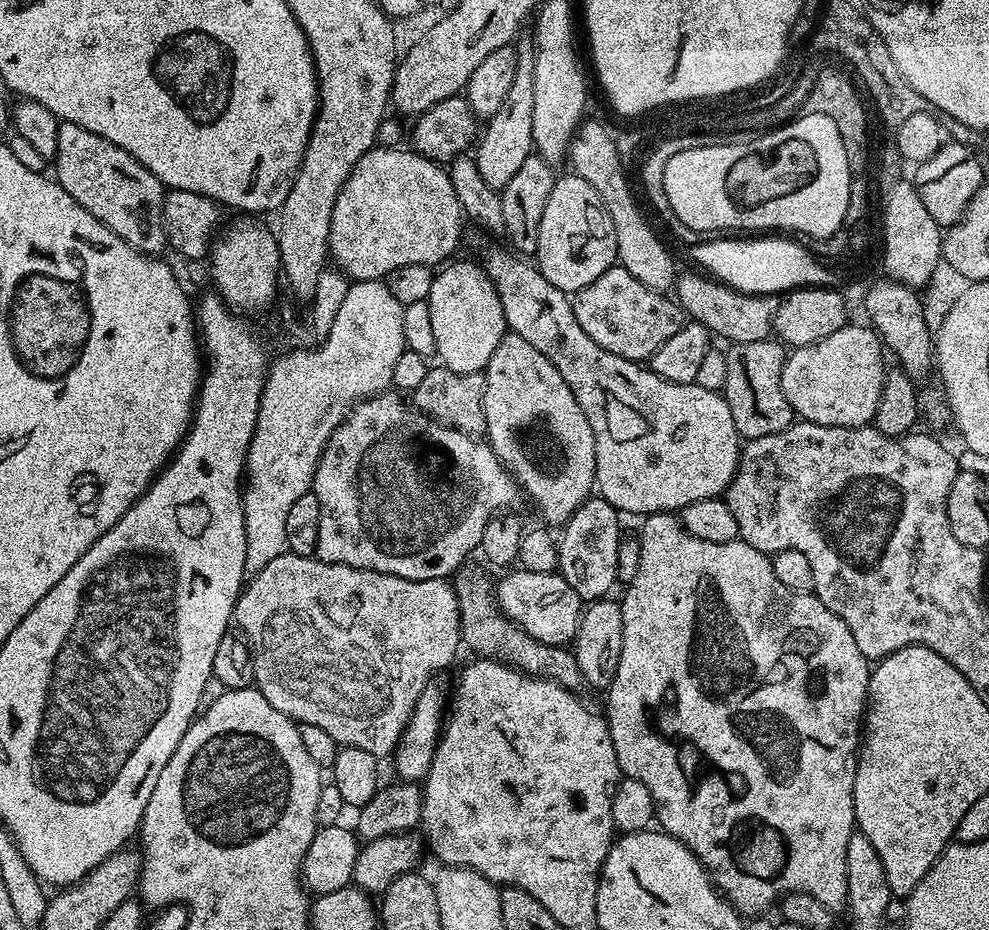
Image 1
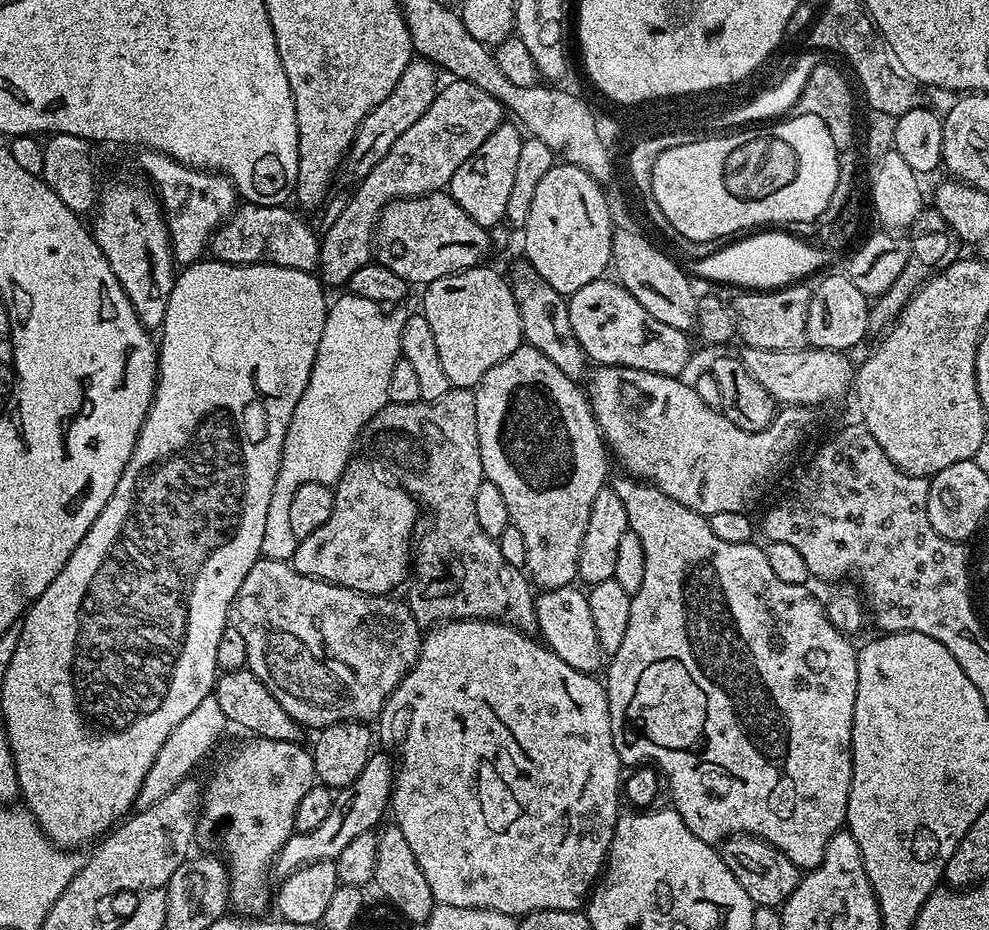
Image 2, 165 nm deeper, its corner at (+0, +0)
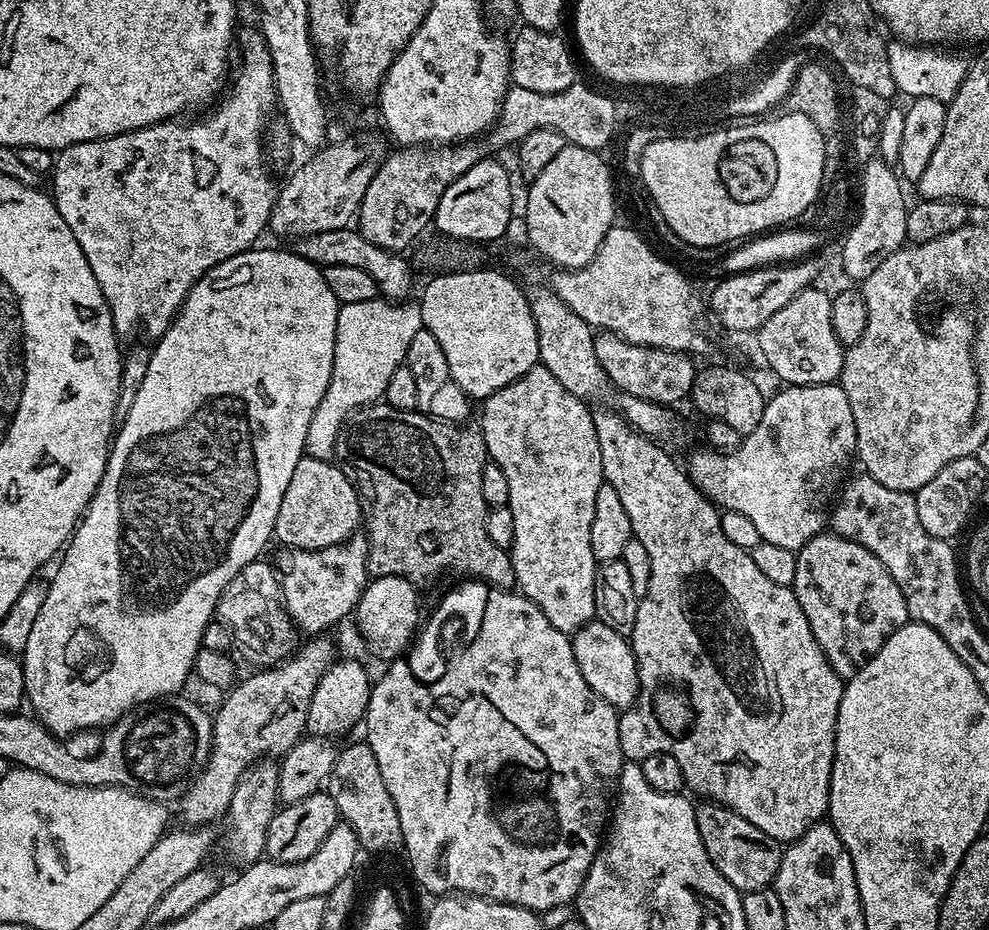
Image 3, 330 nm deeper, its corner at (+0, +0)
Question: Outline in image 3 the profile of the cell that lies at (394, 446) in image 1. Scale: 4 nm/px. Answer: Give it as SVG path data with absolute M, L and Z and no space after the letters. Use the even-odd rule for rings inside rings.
M364 534L351 536L343 544L326 546L318 550L281 547L278 579L284 608L292 617L292 623L301 633L324 634L327 628L339 620L353 615L367 587L368 537Z

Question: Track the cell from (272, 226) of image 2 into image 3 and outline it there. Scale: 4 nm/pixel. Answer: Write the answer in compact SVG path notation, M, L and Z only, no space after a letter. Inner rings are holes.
M355 227L326 230L322 234L310 234L299 237L295 241L294 251L311 264L319 264L321 269L330 266L358 266L358 270L366 270L370 278L374 278L379 295L385 300L404 302L409 299L408 291L412 288L412 272L403 259L403 255L388 252L381 246L368 242Z

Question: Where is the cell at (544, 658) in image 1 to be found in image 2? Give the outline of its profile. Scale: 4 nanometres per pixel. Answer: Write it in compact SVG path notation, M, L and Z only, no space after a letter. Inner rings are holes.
M451 387L446 394L442 394L442 398L431 402L387 403L382 410L378 410L378 414L374 414L374 418L370 418L363 435L366 440L368 436L369 446L382 459L389 460L401 472L399 487L432 511L432 525L424 533L419 533L414 544L414 571L406 595L408 608L421 629L428 630L453 620L499 620L507 621L519 632L535 633L536 596L529 577L502 558L499 543L486 534L486 530L482 530L478 517L474 515L474 497L478 494L478 486L485 480L478 442L475 391Z

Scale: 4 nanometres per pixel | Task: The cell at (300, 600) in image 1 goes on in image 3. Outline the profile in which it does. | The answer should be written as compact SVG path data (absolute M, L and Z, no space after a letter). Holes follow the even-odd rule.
M259 559L245 566L239 574L230 581L226 590L220 595L216 607L215 619L220 620L232 633L237 641L244 640L248 649L244 656L252 666L276 666L281 661L293 655L297 647L295 636L297 629L292 623L292 617L284 608L284 601L280 594L280 581L275 567L264 564Z

